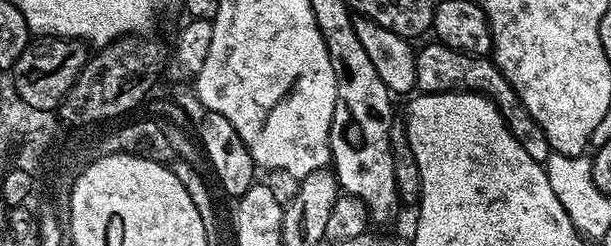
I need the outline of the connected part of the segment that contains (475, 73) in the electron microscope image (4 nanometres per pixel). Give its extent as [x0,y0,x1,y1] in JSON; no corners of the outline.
[415,43,552,165]

